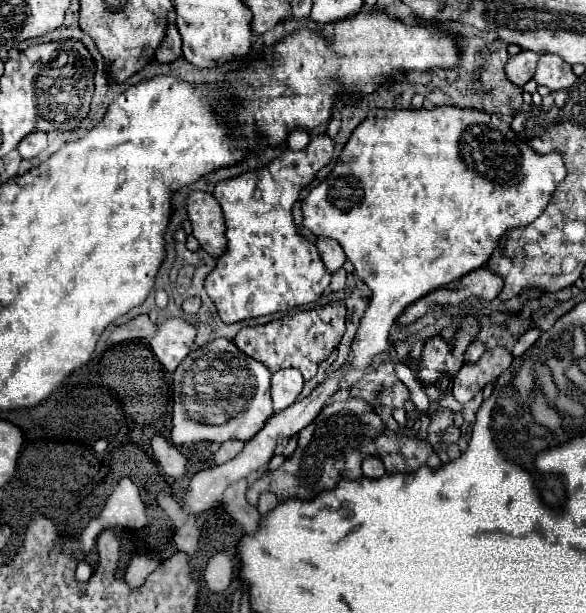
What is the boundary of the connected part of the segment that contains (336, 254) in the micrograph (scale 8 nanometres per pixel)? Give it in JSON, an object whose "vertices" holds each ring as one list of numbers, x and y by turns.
{"vertices":[[317,238,315,240,315,246,321,254,321,260,325,264,325,268,333,274,337,272,339,268,343,268,343,262,347,260,345,258,345,252,341,248,341,244,337,240,331,240,331,238]]}

